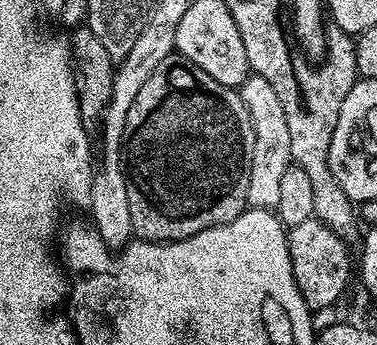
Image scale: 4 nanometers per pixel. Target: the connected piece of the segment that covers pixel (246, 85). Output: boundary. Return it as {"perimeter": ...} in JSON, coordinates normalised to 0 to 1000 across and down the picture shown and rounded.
{"perimeter":[[[666,214],[642,238],[637,272],[658,316],[658,339],[668,339],[668,478],[658,501],[655,591],[663,600],[735,603],[743,583],[743,525],[753,513],[753,490],[775,481],[775,397],[764,386],[764,348],[753,339],[753,304],[732,284],[732,267],[700,223]]]}

